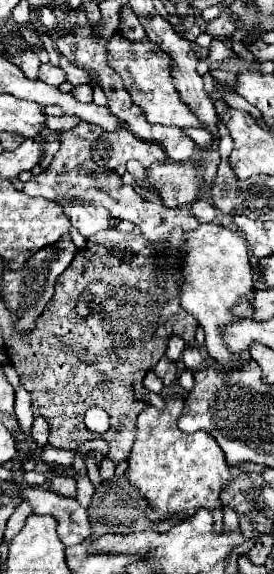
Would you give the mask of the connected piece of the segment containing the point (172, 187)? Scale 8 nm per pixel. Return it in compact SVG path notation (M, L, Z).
M163 161L147 171L149 185L155 187L165 207L181 207L197 201L201 185L201 161Z

